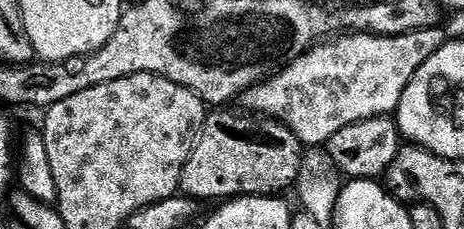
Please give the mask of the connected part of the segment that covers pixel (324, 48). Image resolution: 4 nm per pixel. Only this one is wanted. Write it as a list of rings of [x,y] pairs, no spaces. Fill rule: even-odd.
[[[439,27],[398,36],[375,36],[369,32],[340,34],[315,45],[305,56],[300,56],[287,68],[281,68],[276,75],[245,92],[242,98],[250,98],[251,94],[256,102],[258,98],[262,102],[264,90],[276,90],[276,120],[294,130],[301,144],[324,146],[330,138],[334,138],[334,134],[338,134],[338,130],[346,130],[346,126],[354,126],[354,122],[392,116],[402,102],[406,86],[410,86],[410,78],[418,74],[426,58],[430,58],[446,43],[444,31],[443,27]]]

